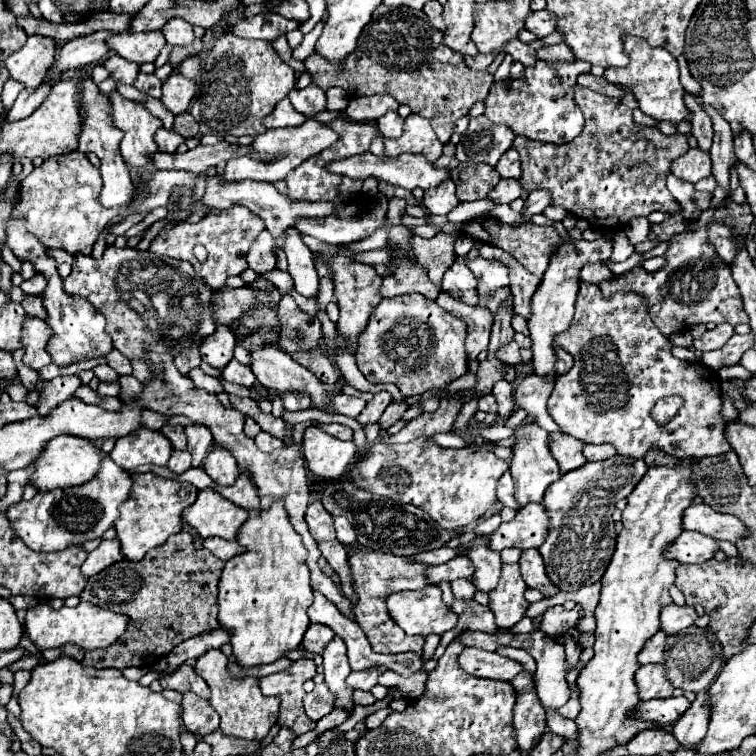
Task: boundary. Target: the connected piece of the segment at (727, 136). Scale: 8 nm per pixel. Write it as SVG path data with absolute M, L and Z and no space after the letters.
M701 103L701 107L707 111L707 115L711 115L713 121L713 129L715 129L715 137L713 137L713 147L711 147L711 161L713 161L713 177L717 181L717 185L725 191L729 191L729 171L735 165L737 157L733 153L733 133L731 133L731 125L719 115L719 111L715 111L715 107Z

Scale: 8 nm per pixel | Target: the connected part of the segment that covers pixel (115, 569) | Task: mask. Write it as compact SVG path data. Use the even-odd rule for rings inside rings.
M181 531L167 539L165 545L151 549L141 561L133 563L129 559L117 561L103 569L101 573L87 579L87 585L81 593L81 601L89 601L101 609L109 609L115 613L123 613L129 617L129 625L121 639L117 639L111 647L99 651L87 651L85 659L81 661L85 667L147 667L155 663L159 657L165 657L179 641L189 637L209 633L219 629L217 621L217 583L223 571L223 561L211 555L207 549L195 549L193 537L187 531Z

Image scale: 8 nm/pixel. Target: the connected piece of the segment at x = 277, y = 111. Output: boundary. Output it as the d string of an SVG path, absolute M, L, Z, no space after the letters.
M285 97L275 105L273 113L265 119L265 127L269 127L269 129L273 129L273 127L295 127L295 125L303 125L305 121L307 121L307 117L303 113L295 111L291 101Z

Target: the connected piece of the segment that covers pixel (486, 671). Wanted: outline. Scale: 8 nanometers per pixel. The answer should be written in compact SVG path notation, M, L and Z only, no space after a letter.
M465 647L463 653L457 657L457 665L473 677L497 681L511 681L513 675L521 671L521 665L517 661L477 647Z

